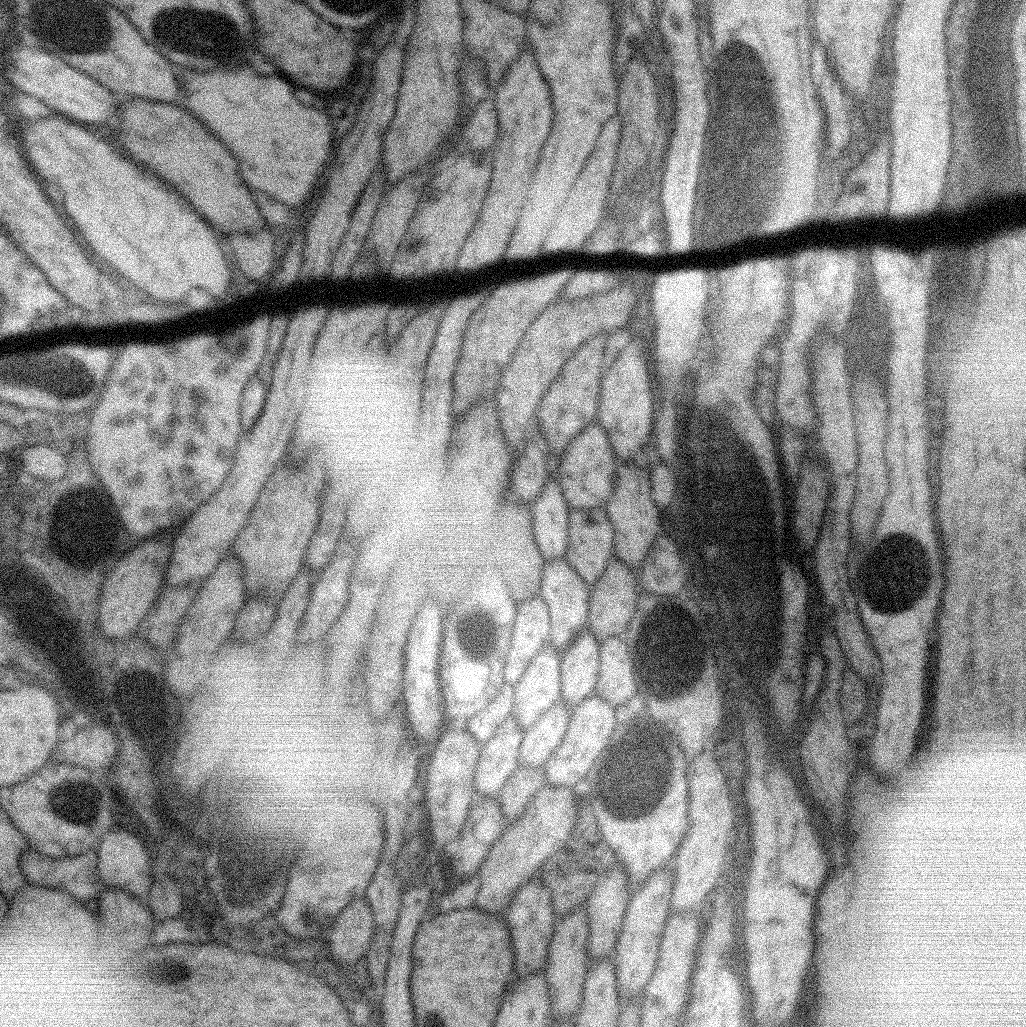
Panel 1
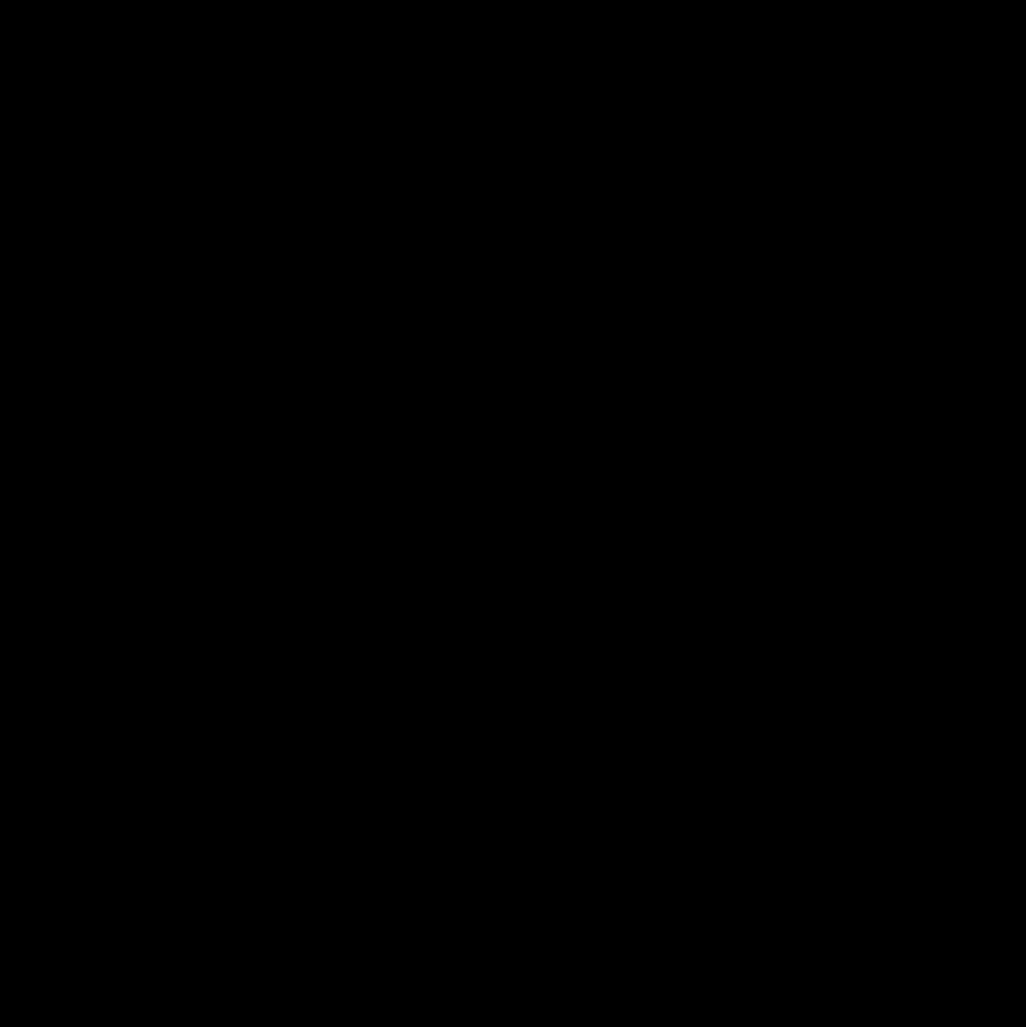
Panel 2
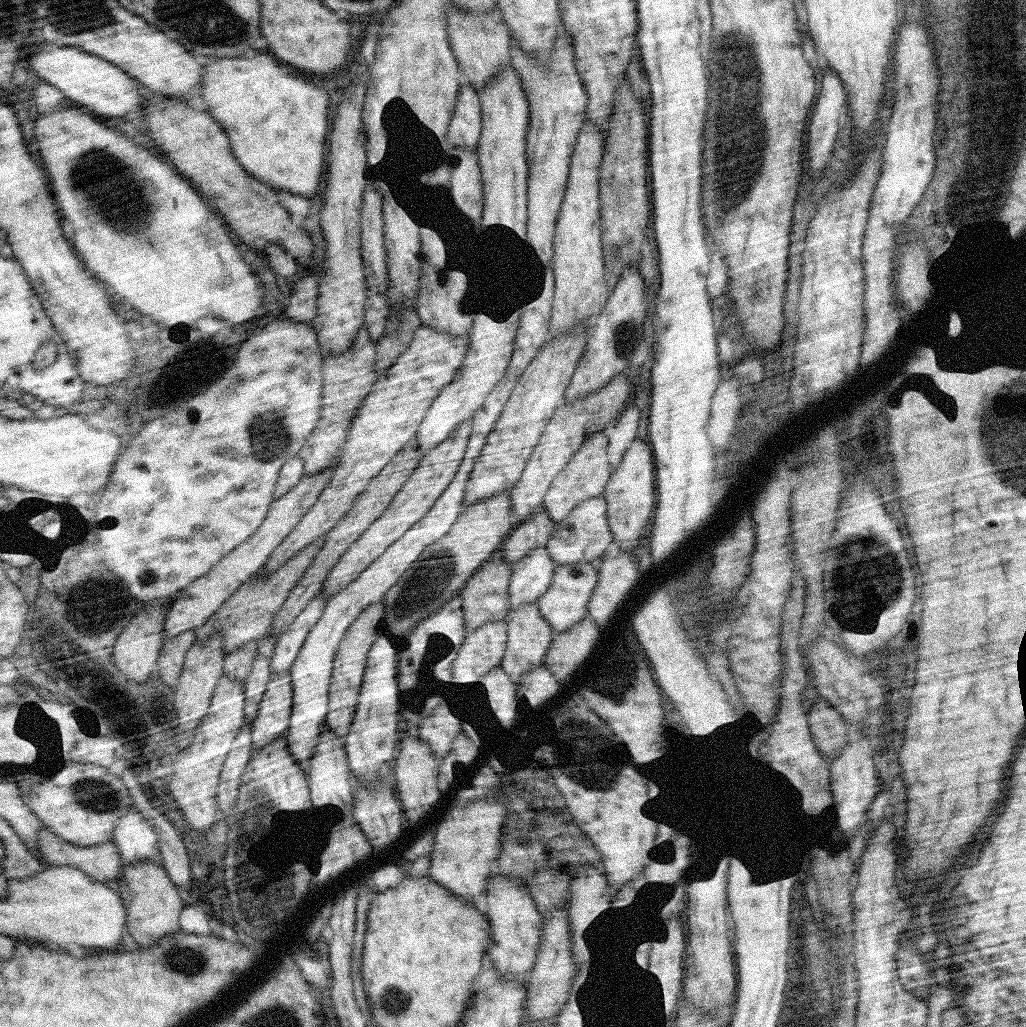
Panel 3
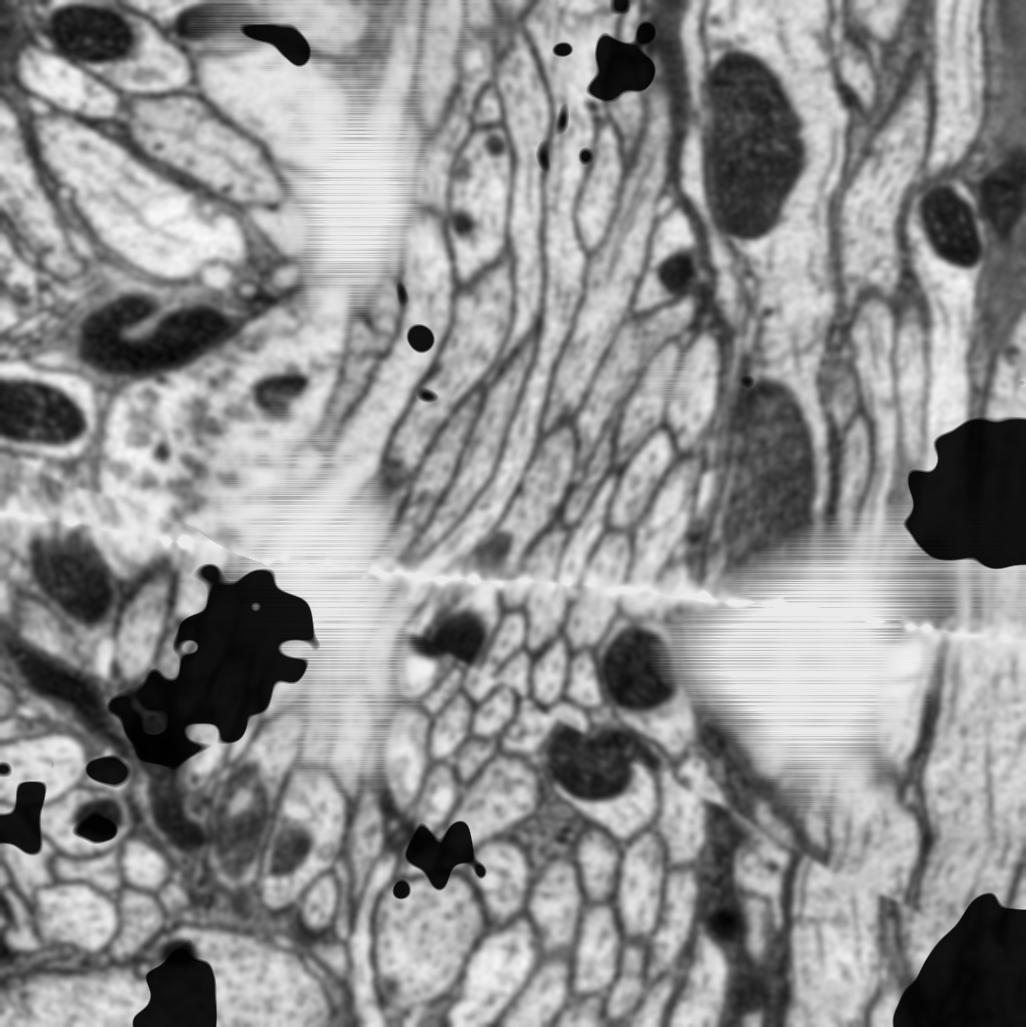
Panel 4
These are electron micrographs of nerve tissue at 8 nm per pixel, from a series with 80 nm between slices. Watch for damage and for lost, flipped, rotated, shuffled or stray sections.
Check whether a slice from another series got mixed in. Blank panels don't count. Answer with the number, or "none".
none

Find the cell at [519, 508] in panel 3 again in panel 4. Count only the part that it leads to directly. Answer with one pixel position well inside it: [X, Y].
[640, 338]

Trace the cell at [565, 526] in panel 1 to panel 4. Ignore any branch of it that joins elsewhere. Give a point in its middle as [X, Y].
[584, 536]

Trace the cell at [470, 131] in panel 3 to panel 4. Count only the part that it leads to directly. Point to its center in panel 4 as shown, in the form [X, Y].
[490, 110]

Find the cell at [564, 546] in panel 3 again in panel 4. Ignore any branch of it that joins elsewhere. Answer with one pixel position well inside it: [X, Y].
[645, 470]

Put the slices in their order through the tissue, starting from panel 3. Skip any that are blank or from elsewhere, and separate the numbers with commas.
3, 1, 4

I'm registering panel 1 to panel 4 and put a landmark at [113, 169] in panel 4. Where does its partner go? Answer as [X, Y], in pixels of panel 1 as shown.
[98, 169]

